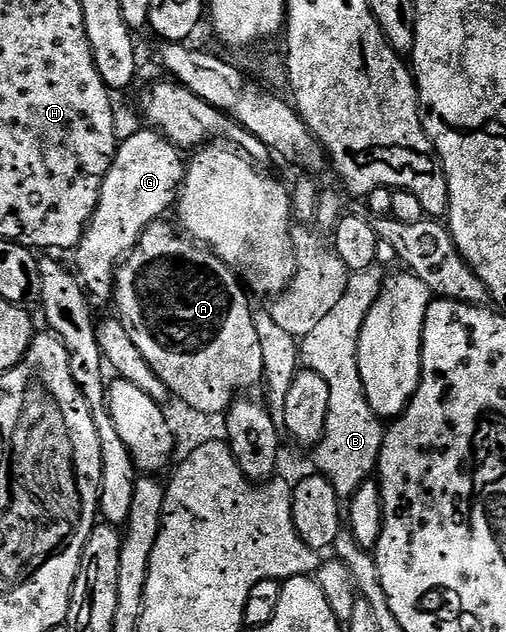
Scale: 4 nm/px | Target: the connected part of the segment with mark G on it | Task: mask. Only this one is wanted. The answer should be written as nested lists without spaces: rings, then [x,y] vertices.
[[[146,131],[129,137],[124,144],[122,141],[116,147],[115,160],[103,179],[99,204],[87,224],[87,233],[73,252],[77,275],[83,281],[84,288],[96,301],[112,299],[115,273],[119,271],[120,264],[134,252],[145,229],[160,218],[166,217],[163,215],[170,208],[172,211],[177,193],[183,187],[184,153],[162,132]]]

